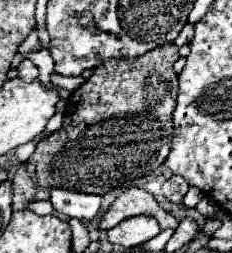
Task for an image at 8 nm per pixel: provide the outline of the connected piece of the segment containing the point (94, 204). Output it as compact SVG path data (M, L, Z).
M50 190L50 202L52 206L68 216L68 218L78 218L78 220L92 220L102 204L100 196L92 194L80 194L76 190Z

